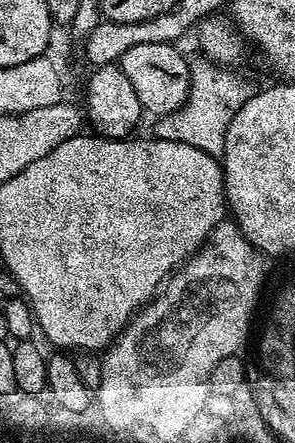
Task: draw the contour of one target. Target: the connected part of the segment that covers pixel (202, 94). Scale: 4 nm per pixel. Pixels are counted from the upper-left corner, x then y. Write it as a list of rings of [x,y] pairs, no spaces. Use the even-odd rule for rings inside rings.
[[[207,58],[193,59],[189,66],[189,91],[184,102],[177,110],[155,121],[152,136],[161,141],[189,143],[211,156],[222,156],[229,123],[251,94],[250,87],[234,73],[234,70],[215,65]]]

